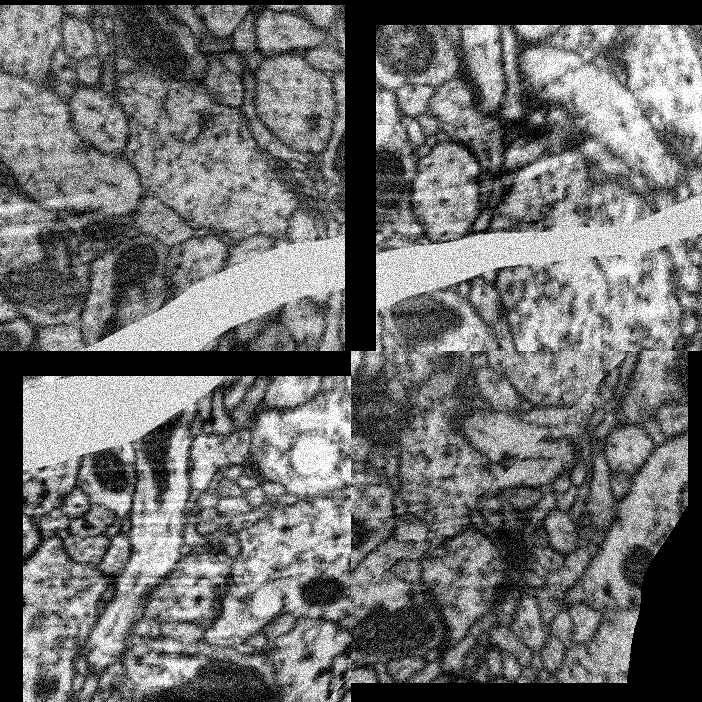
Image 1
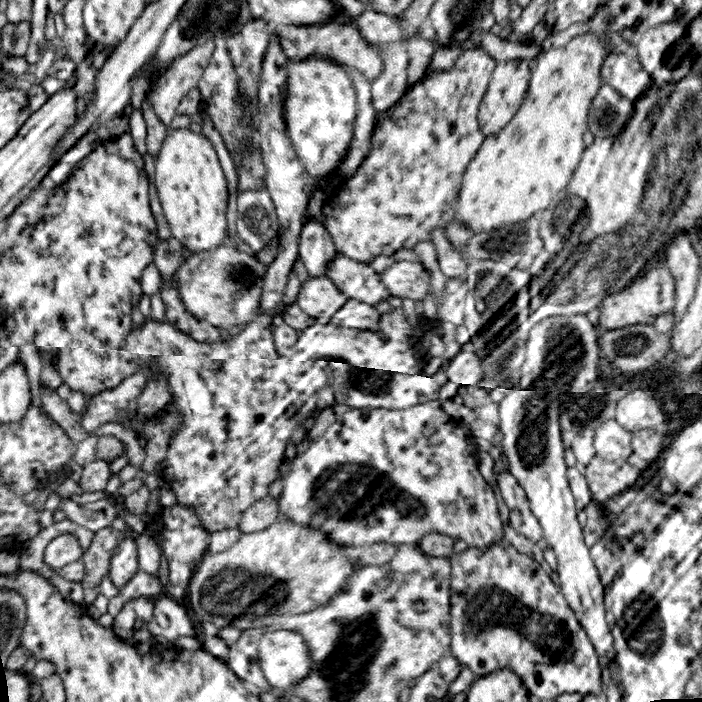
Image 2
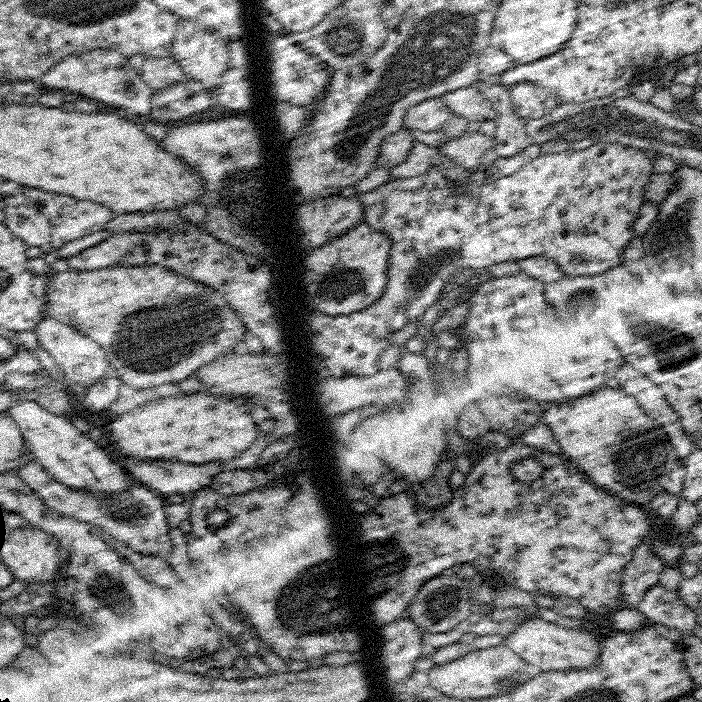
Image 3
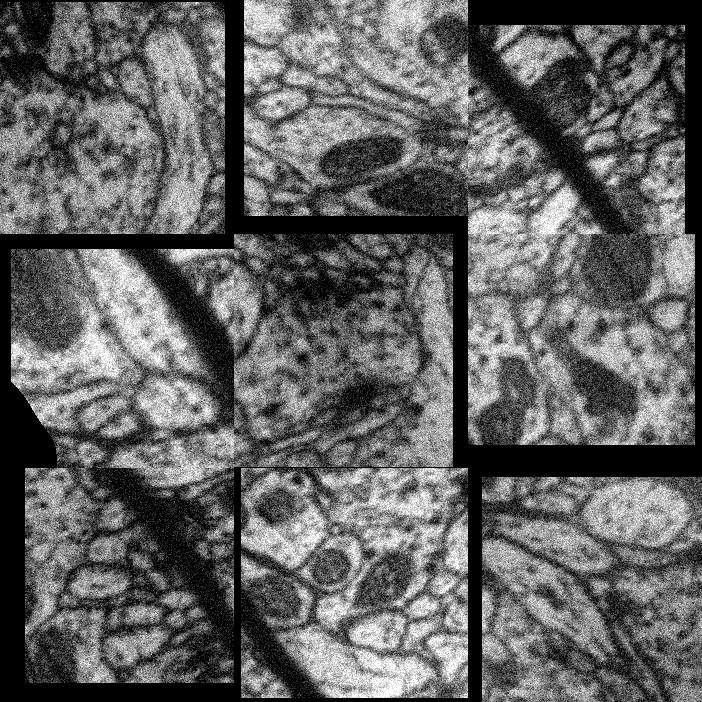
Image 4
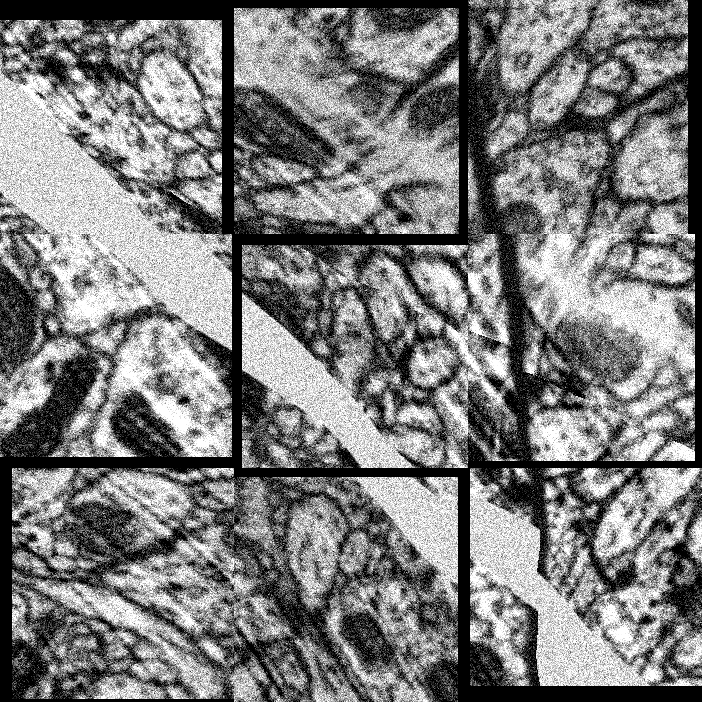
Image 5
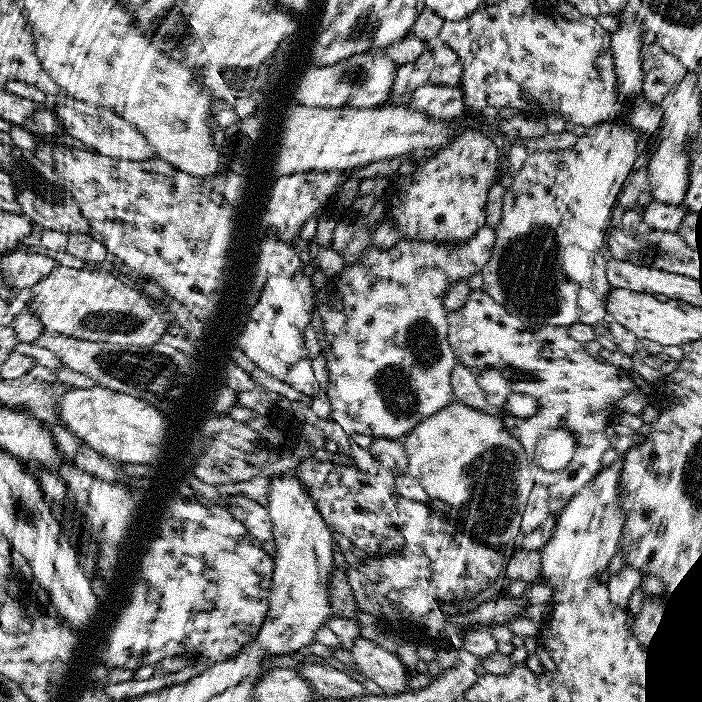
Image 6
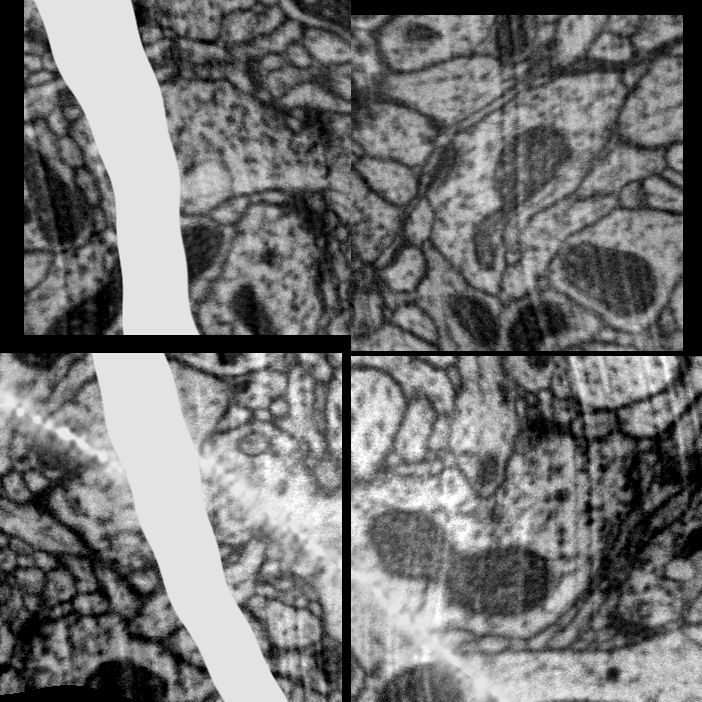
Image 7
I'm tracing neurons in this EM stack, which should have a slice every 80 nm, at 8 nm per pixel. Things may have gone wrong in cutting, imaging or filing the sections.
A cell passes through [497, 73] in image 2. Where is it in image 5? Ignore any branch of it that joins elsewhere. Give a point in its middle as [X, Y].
[551, 99]

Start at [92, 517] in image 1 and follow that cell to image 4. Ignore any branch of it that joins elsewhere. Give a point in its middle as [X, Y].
[418, 630]

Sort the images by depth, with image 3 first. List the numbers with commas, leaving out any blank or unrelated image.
3, 7, 5, 4, 6, 1, 2

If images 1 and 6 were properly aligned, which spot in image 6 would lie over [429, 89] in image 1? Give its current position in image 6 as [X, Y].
[13, 374]

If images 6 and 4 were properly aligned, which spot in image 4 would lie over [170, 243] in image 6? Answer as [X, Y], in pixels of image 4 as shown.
[423, 53]

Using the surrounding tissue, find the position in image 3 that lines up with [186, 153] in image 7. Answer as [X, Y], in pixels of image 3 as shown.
[597, 214]

